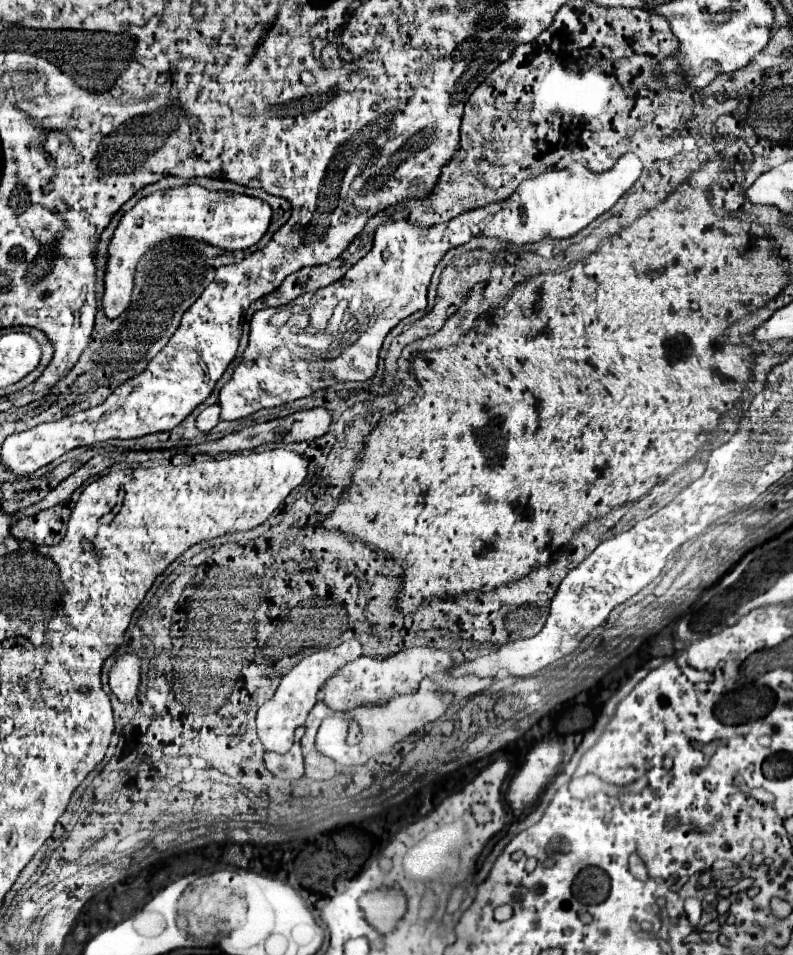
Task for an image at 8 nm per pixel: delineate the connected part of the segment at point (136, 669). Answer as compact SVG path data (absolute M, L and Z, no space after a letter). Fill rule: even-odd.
M126 654L122 656L110 672L110 688L122 702L130 702L140 684L140 658Z

